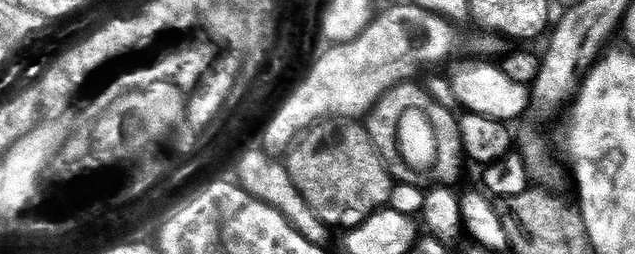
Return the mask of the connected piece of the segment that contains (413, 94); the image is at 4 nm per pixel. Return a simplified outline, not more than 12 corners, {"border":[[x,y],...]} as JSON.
{"border":[[410,81],[395,85],[366,116],[387,166],[399,161],[403,114],[423,110],[435,134],[433,173],[454,186],[465,166],[458,116]]}

